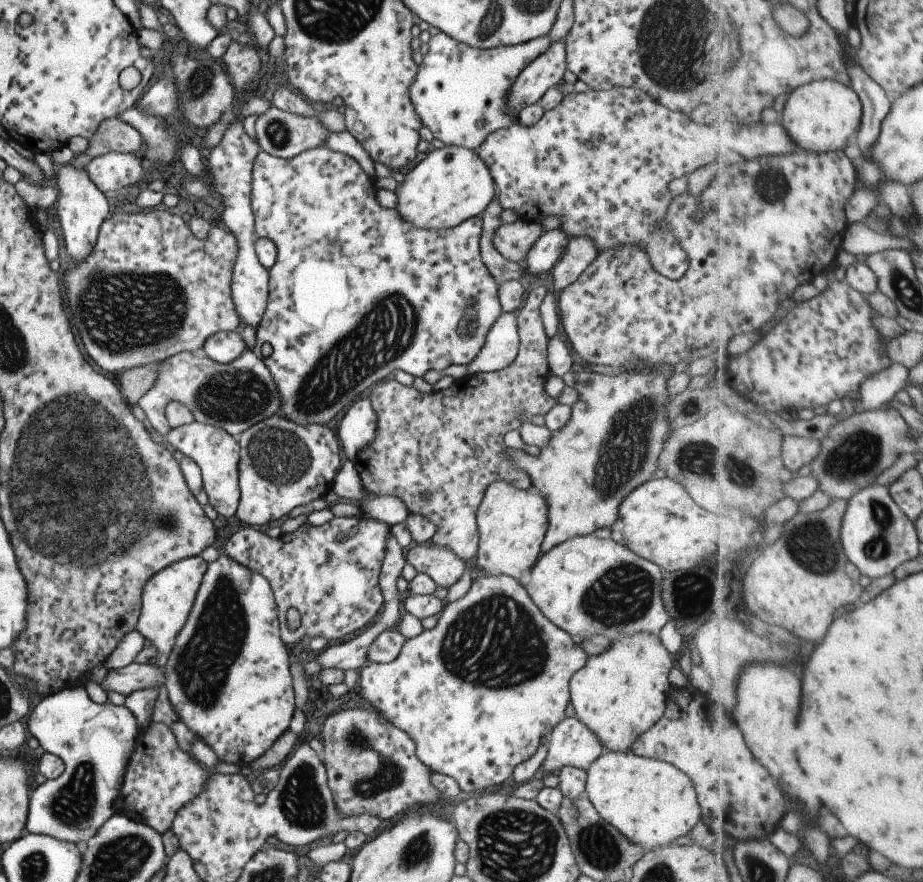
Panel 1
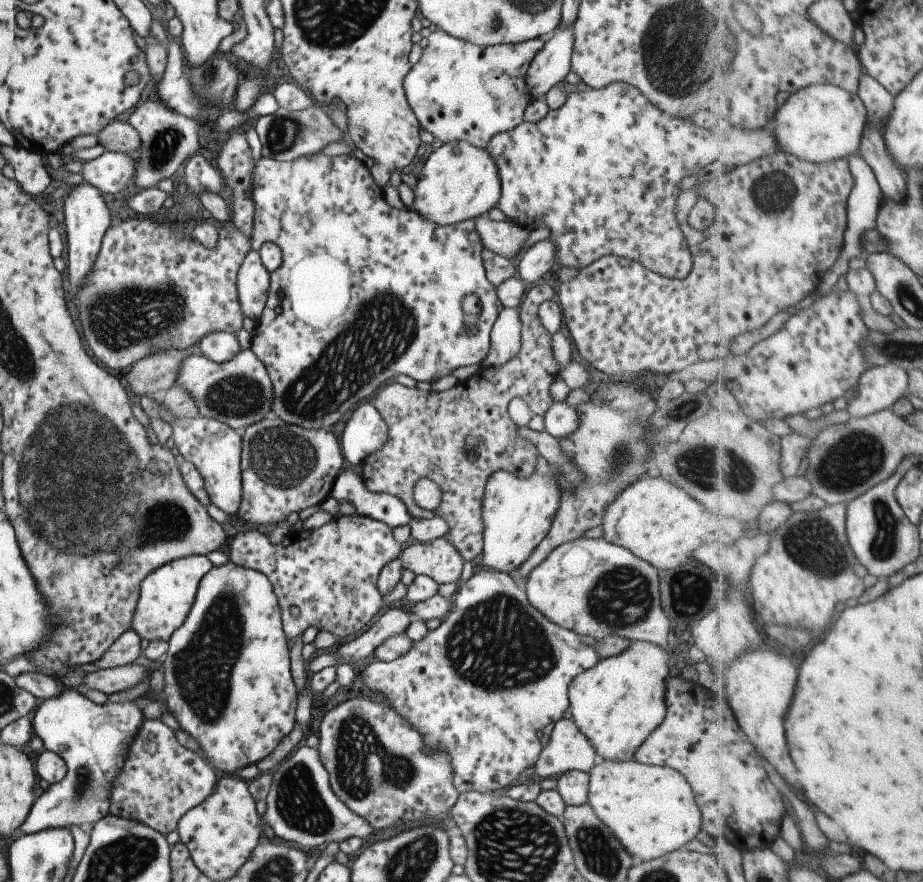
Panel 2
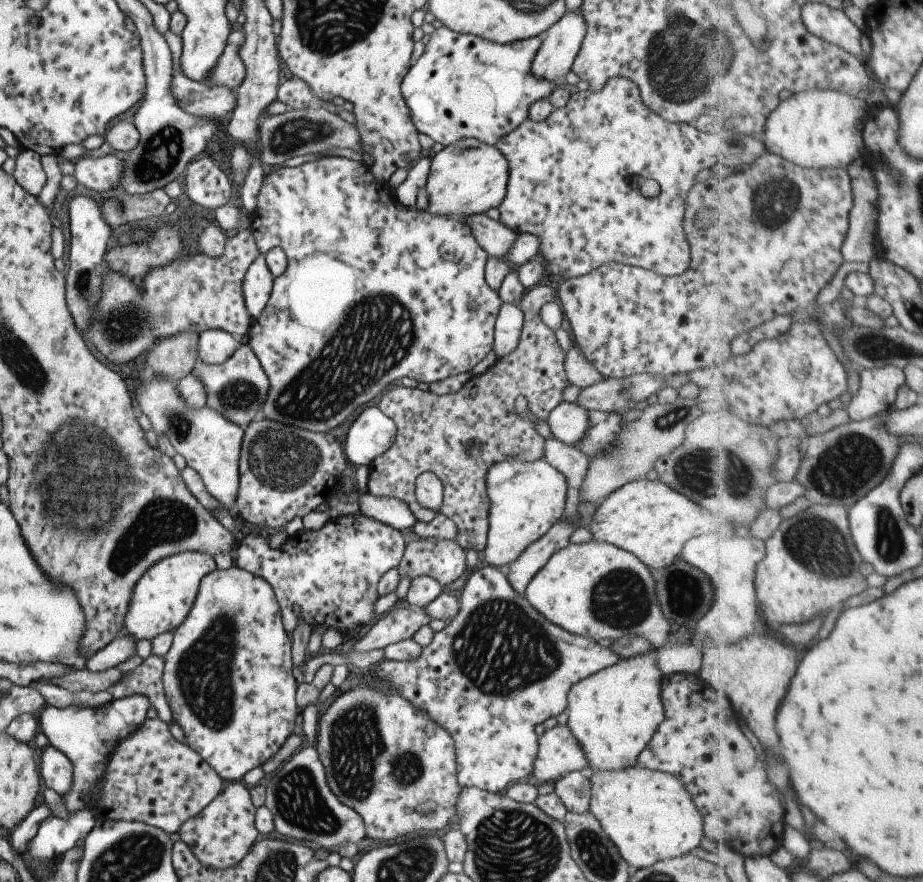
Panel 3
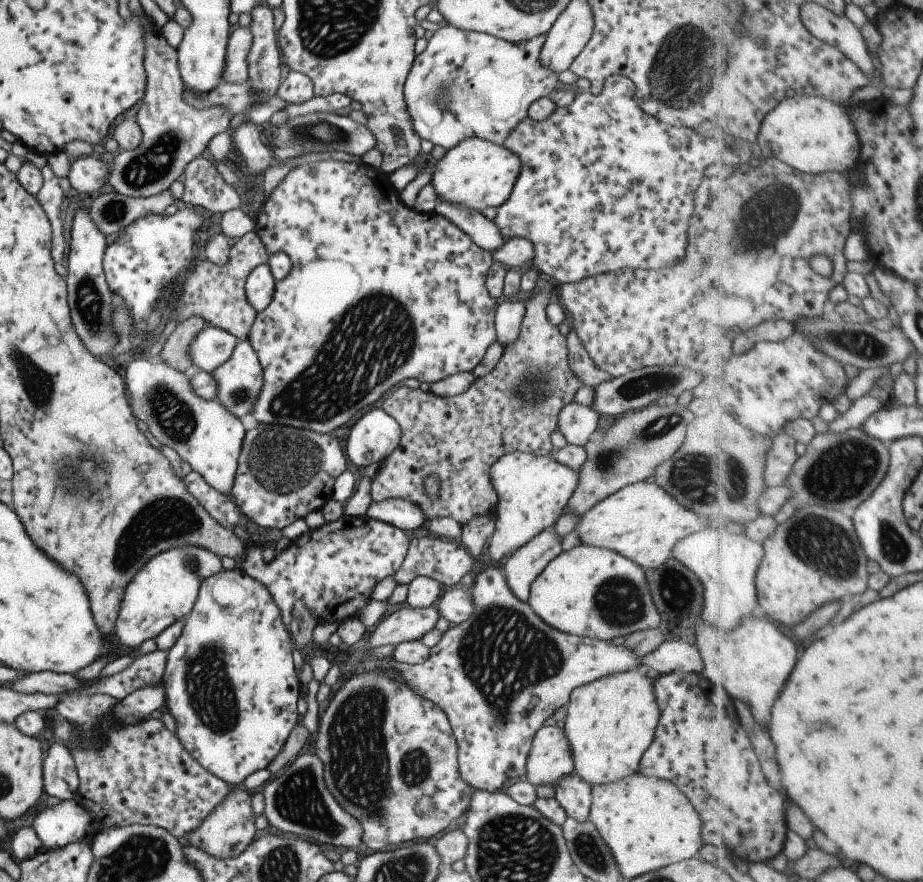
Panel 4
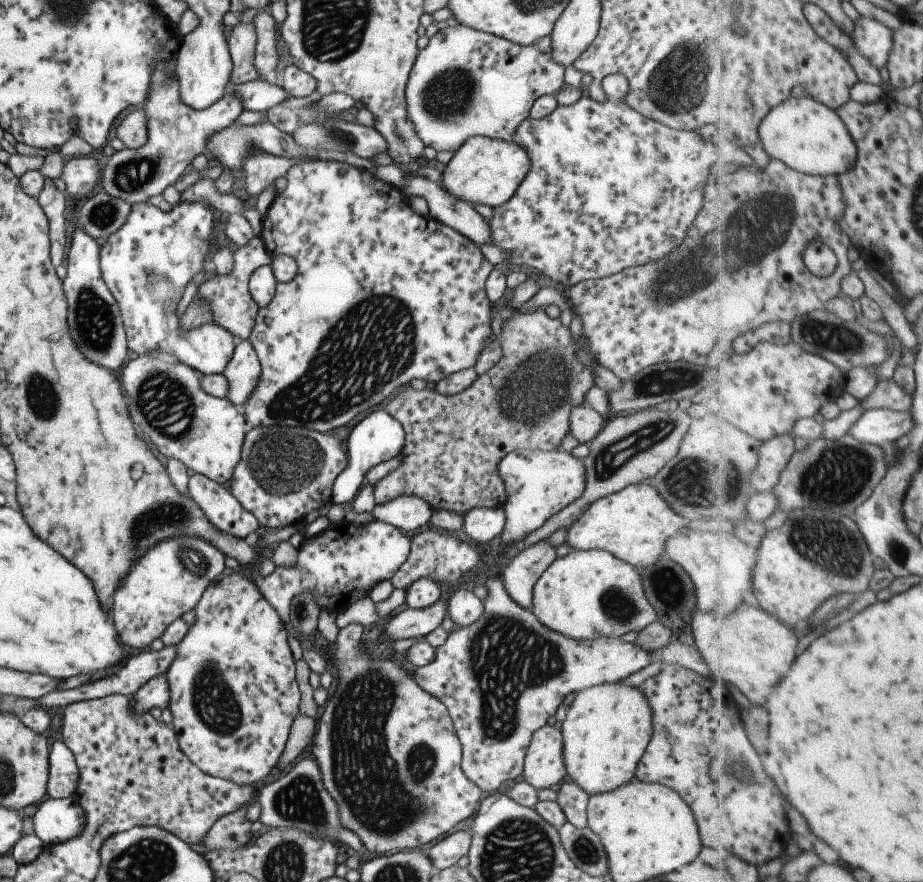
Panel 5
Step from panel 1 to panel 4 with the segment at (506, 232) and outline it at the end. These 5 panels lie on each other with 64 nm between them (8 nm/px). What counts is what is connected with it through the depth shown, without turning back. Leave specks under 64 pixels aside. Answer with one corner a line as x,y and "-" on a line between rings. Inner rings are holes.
436,198
436,205
432,212
452,222
471,239
473,244
489,254
494,253
505,244
505,241
508,241
496,228
494,222
479,211
463,210
460,206
442,203

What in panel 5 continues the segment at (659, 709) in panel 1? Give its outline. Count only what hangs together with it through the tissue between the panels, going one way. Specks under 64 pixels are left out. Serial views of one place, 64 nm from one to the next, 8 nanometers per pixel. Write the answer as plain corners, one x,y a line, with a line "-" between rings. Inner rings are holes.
617,680
591,685
575,693
560,731
566,778
588,796
606,793
635,778
637,764
652,735
652,710
638,686

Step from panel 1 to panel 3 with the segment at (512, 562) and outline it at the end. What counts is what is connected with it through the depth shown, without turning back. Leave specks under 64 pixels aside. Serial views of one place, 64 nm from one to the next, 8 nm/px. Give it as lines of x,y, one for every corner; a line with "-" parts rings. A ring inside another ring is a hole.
509,457
491,465
484,479
488,528
483,558
488,565
502,570
561,518
566,501
566,478
544,458
523,461

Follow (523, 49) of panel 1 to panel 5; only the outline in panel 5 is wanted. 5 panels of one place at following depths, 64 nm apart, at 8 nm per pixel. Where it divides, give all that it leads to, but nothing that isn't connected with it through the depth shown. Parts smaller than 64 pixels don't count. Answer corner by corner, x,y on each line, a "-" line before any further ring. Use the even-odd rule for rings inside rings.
455,24
455,26
447,25
445,28
441,28
435,32
431,38
428,38
427,45
417,53
404,88
404,99
406,102
408,119
413,123
414,131
417,133
417,136
421,139
424,146
431,146
435,151
449,150
449,152
453,152
460,147
460,144
464,140
472,136
510,141
518,124
527,118
534,100
543,95
555,94
562,87
562,84
565,83
563,80
563,71
565,67
551,60
549,49
550,38
548,36
544,36
534,43
519,46
508,40
499,38
498,36
493,36
492,34
478,31
477,29
470,29
469,27
458,24

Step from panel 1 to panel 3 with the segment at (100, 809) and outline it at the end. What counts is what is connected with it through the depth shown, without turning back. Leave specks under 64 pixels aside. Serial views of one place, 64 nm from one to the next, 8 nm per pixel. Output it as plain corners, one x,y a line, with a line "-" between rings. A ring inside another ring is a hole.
131,695
127,698
113,699
107,706
95,709
79,705
57,708
47,704
40,709
40,714
37,714
39,732
45,735
50,747
64,754
72,764
70,791
60,794
67,815
91,811
92,800
87,792
87,785
95,785
104,776
105,765
112,757
114,748
125,737
134,733
146,719
145,711
148,706
150,703
144,696
-
45,803
33,807
28,812
28,815
13,829
13,832
8,834
8,844
11,846
13,852
23,857
23,852
26,851
28,842
35,836
40,822
51,816
51,810

